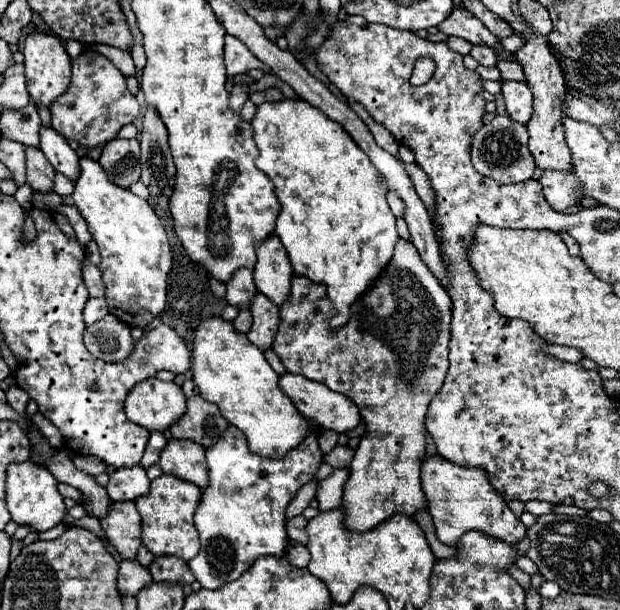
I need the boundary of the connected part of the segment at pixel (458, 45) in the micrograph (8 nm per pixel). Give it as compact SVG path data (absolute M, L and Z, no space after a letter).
M451 35L451 37L445 39L445 43L447 43L447 47L451 47L451 51L455 51L459 55L469 55L469 51L471 51L471 43L467 43L461 37L453 37Z

